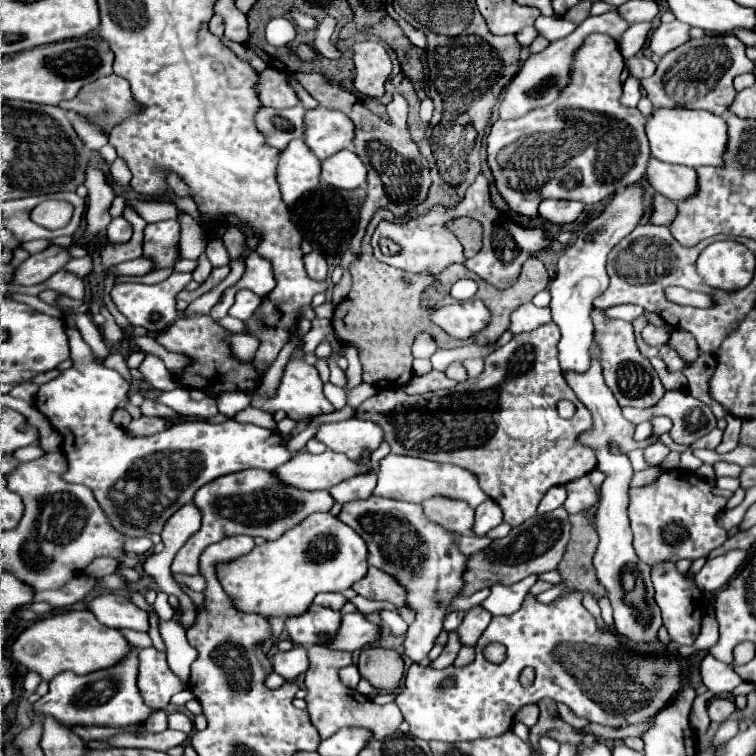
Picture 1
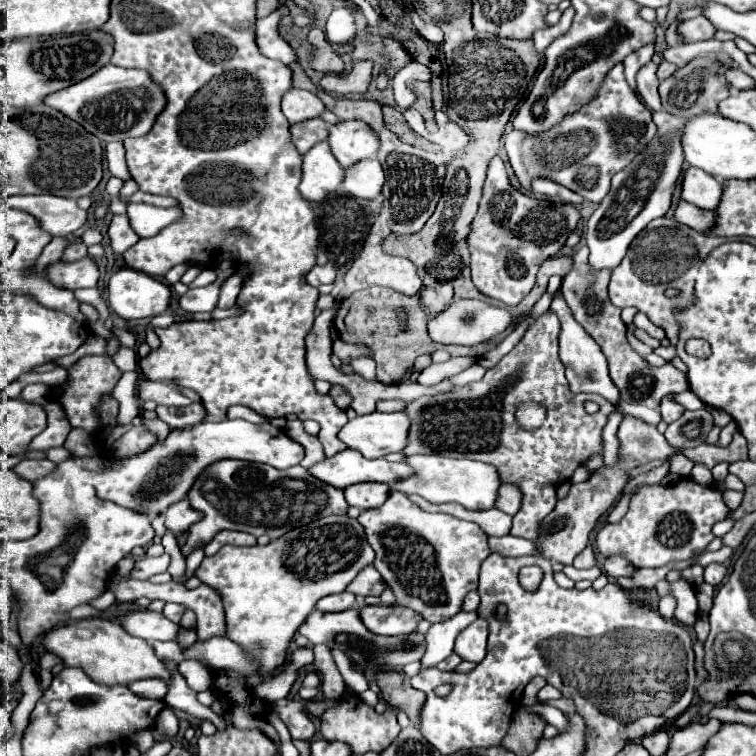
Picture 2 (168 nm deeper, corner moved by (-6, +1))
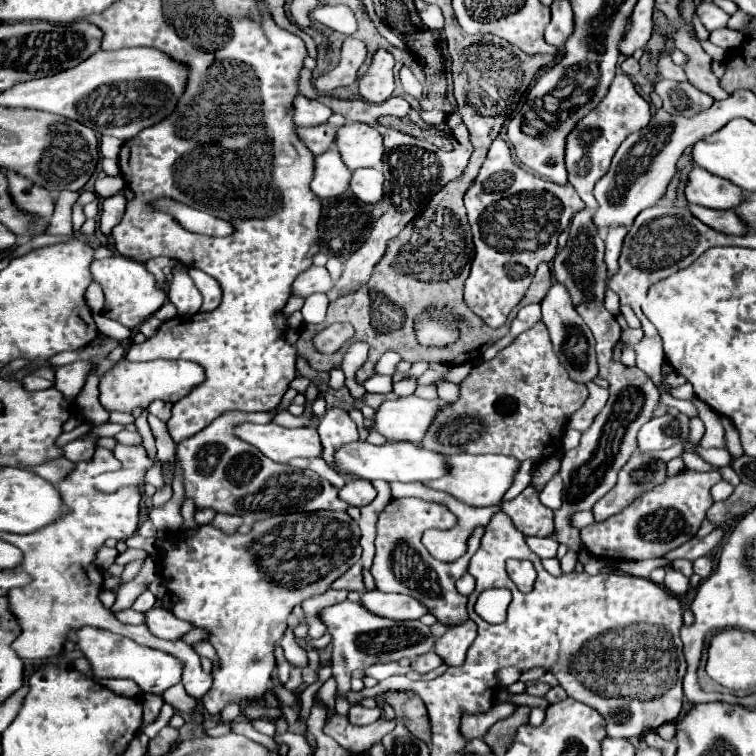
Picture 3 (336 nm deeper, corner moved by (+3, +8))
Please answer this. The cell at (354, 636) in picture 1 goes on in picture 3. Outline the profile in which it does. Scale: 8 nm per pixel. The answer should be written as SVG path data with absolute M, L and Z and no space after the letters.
M368 590L362 594L362 604L384 618L392 620L416 620L428 614L428 608L422 606L416 598L410 598L408 594L388 594L380 590Z

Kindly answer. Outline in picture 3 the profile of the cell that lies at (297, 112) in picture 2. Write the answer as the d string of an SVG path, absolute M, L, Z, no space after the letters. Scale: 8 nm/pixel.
M296 96L294 100L294 122L298 126L318 126L318 124L326 124L328 118L332 116L332 110L318 102L318 100L310 100L304 96Z

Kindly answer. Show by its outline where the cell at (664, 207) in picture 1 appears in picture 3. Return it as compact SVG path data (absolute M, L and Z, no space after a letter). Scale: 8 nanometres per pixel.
M690 204L688 208L698 220L702 220L706 226L710 226L710 228L714 228L718 232L734 234L734 236L748 234L746 222L742 222L742 218L738 218L734 210L712 210L712 208L696 206L696 204Z

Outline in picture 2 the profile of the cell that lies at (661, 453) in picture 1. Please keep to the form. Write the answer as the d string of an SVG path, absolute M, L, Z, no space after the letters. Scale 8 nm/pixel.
M665 461L663 465L659 465L659 467L655 467L655 469L651 469L651 471L647 471L647 473L641 473L641 475L637 475L627 487L625 487L625 493L627 491L631 491L637 483L659 483L665 475L669 473L669 463Z

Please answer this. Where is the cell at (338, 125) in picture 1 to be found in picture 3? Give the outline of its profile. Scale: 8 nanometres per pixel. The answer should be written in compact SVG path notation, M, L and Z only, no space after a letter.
M348 122L338 128L336 148L350 170L374 168L382 162L384 144L376 128L360 122Z

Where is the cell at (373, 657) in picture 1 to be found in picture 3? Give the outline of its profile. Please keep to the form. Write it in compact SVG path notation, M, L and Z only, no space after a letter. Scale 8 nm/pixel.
M414 692L384 694L384 700L396 710L398 724L404 724L416 738L430 744L430 718L426 718L426 706Z

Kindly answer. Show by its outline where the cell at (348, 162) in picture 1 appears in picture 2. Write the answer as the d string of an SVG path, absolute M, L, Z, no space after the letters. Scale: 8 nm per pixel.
M377 159L371 161L359 161L359 165L353 165L345 171L343 189L359 199L377 199L381 195L385 175Z

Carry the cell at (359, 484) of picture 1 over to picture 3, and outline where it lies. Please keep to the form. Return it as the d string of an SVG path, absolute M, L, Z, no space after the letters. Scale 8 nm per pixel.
M356 480L356 482L348 482L342 490L340 490L340 498L344 502L348 502L350 506L366 506L376 498L376 490L368 480Z

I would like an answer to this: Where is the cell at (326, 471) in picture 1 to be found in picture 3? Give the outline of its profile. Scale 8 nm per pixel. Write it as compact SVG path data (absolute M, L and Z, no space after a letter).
M352 442L336 452L336 466L344 472L356 474L364 480L386 480L386 482L426 482L450 474L446 458L438 452L424 450L412 442L388 442L384 446L374 446L368 442Z

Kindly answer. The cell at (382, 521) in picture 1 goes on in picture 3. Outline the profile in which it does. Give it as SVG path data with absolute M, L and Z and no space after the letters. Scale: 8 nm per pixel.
M394 498L378 518L376 524L376 556L372 564L372 576L376 580L376 588L382 592L400 592L414 596L420 600L444 626L460 626L468 620L466 602L454 582L466 572L472 554L480 548L480 540L484 534L482 526L476 526L468 538L468 550L456 562L440 562L430 556L430 552L420 542L426 528L450 530L458 524L456 514L452 514L446 506L436 502L426 502L420 498Z

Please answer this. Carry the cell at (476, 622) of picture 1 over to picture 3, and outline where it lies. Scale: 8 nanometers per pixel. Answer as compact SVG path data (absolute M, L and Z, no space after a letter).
M468 620L466 624L450 628L444 636L440 636L436 640L434 652L444 660L446 666L460 666L474 638L476 638L476 624Z

